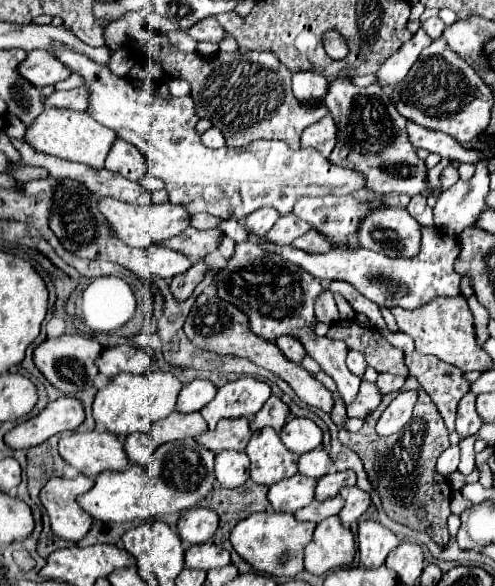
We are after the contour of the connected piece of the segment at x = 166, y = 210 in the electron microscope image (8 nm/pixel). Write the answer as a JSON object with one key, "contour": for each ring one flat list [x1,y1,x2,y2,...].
{"contour":[[99,199,99,211,107,217,113,233,119,237,119,241,127,243,129,247,149,247,163,243,165,239,171,239,179,233,183,233,189,227,189,213,185,207,177,207,173,203,163,205,131,205,117,199]]}

